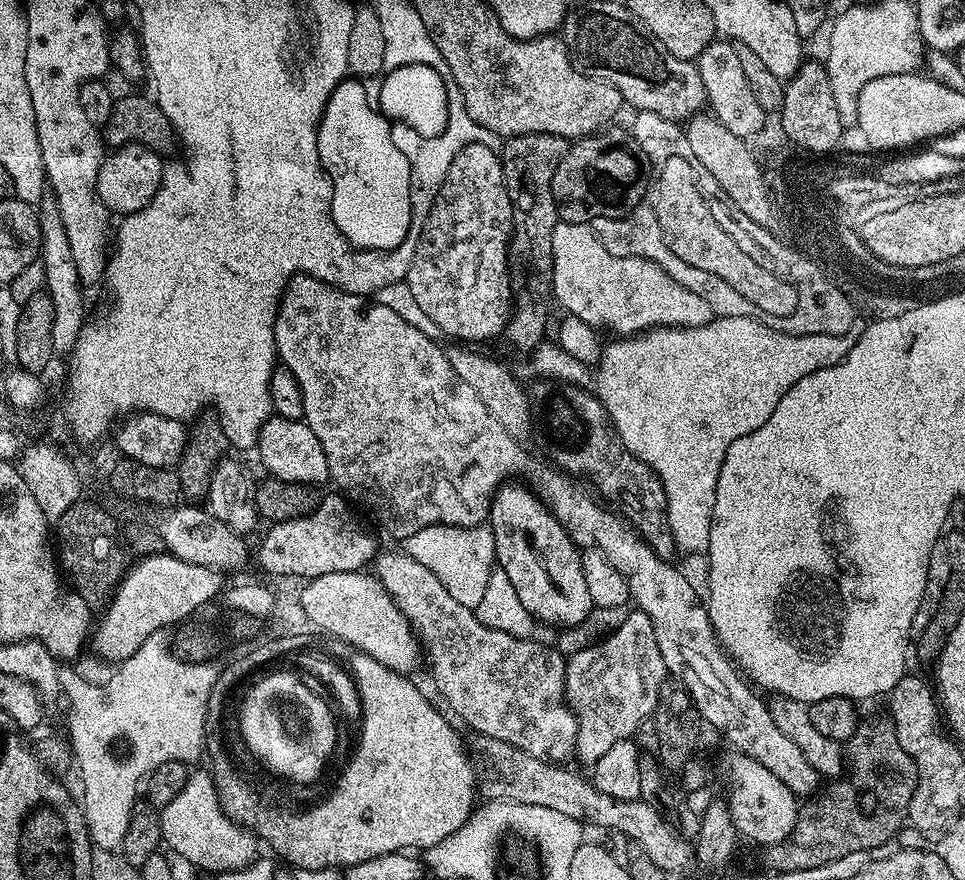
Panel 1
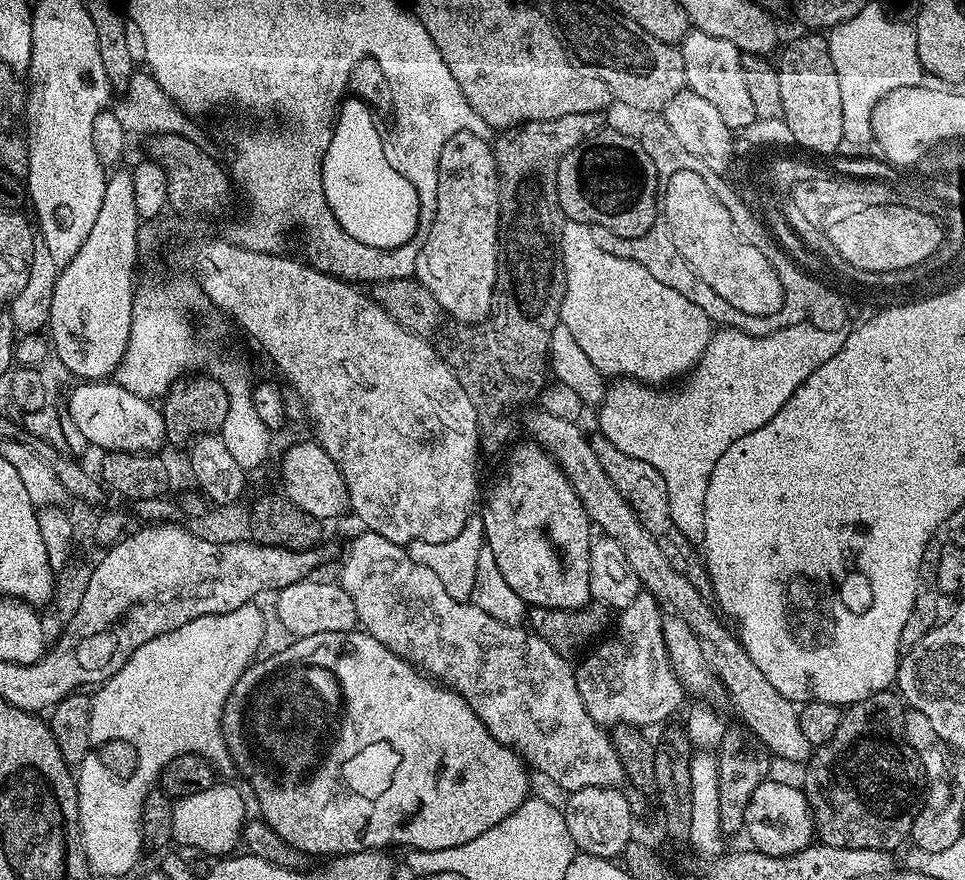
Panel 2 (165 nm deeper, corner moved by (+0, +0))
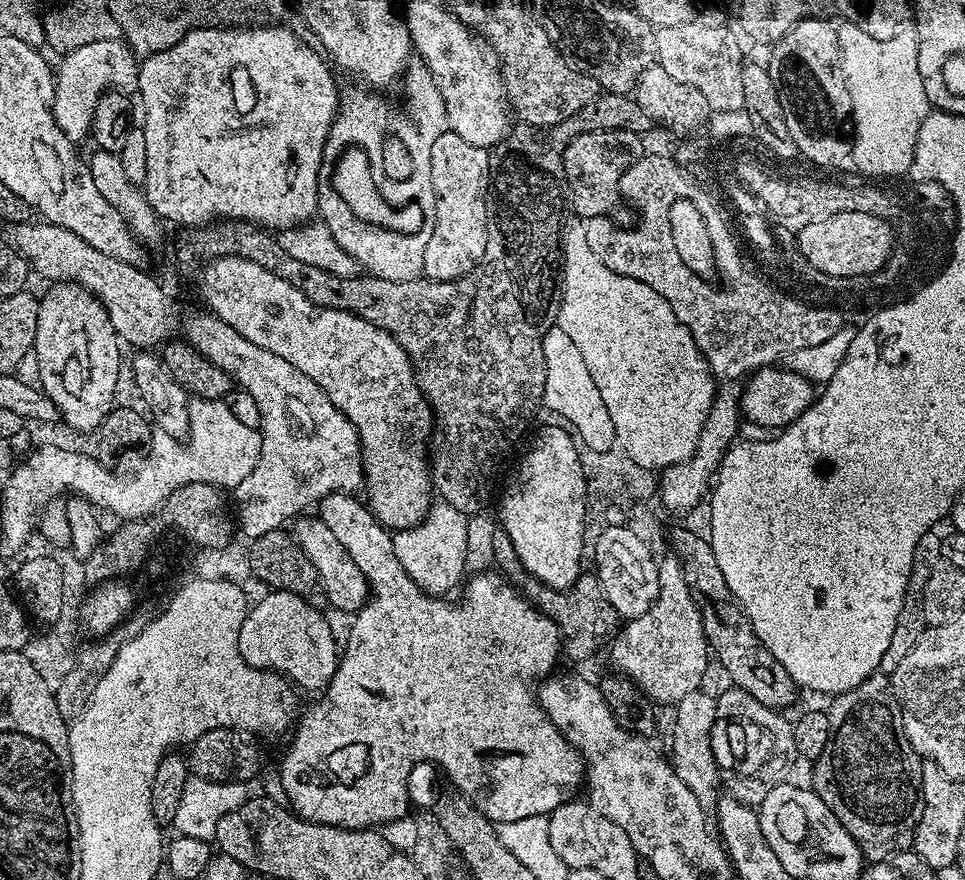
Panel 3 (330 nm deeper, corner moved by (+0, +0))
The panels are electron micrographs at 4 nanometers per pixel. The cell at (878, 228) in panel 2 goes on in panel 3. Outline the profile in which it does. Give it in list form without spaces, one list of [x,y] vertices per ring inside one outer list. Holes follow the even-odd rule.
[[[840,215],[832,217],[831,220],[813,222],[806,225],[798,237],[799,255],[805,256],[809,266],[817,273],[866,272],[876,268],[884,260],[884,253],[887,251],[887,229],[869,215]]]

